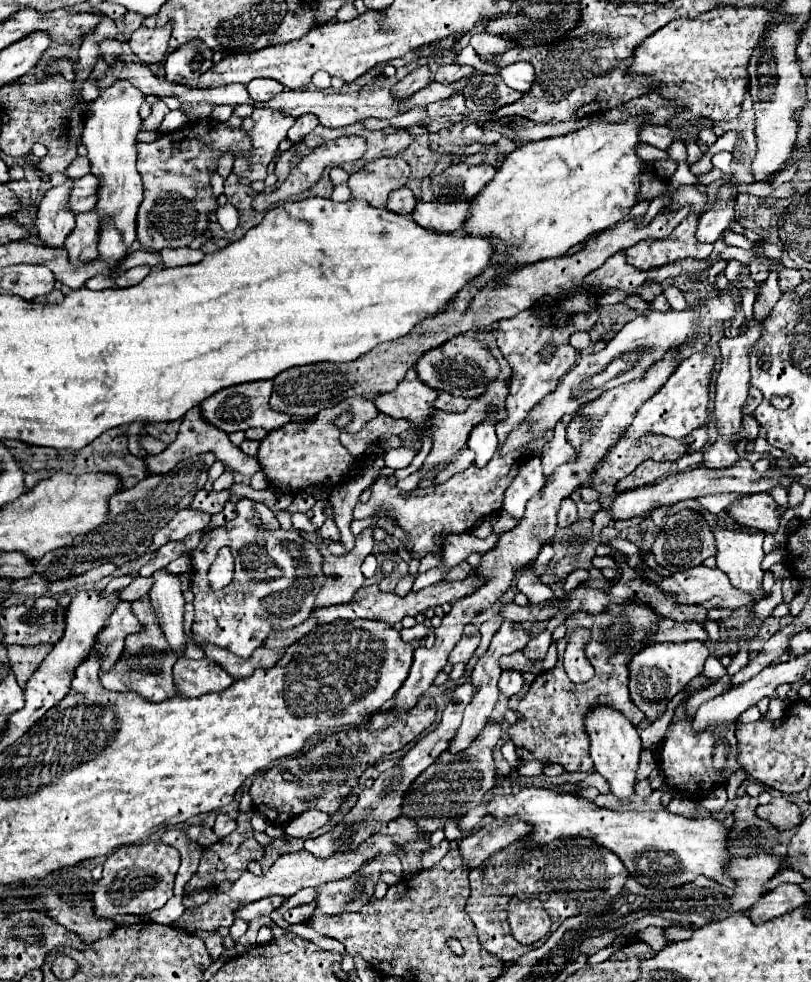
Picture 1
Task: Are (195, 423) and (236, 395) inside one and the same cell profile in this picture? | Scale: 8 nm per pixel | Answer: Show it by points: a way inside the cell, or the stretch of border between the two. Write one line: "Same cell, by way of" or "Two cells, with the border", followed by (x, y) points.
Two cells, with the border (200, 405), (204, 417), (228, 435)

